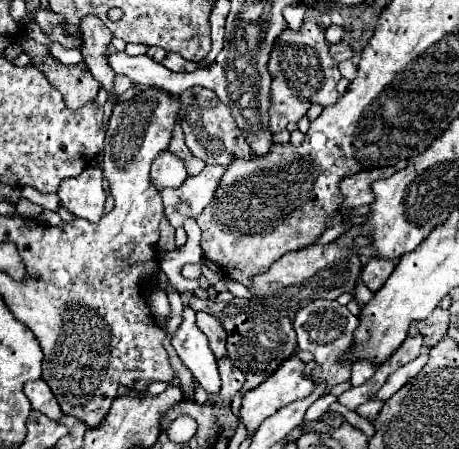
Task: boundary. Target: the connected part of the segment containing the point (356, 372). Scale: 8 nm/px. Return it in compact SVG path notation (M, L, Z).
M366 360L356 362L356 364L352 366L352 378L350 378L350 384L352 384L352 386L360 386L360 384L364 384L366 380L372 378L374 370L376 370L376 366L370 364L370 362L366 362Z

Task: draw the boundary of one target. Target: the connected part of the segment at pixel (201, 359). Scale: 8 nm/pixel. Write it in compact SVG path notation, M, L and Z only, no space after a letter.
M184 306L184 318L174 330L172 346L180 360L190 368L194 378L204 386L204 390L208 394L216 394L220 390L216 356L208 346L208 338L196 326L196 316L190 306Z

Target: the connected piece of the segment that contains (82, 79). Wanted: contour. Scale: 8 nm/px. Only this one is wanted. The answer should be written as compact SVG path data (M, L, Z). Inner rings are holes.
M30 38L24 40L22 48L32 58L32 64L36 64L44 72L48 82L52 82L54 88L58 88L68 108L80 108L96 98L100 84L92 78L84 62L64 66L54 56L44 54L44 44L38 44Z

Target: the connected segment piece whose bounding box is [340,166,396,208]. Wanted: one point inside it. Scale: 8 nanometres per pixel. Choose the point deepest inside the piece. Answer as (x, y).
(357, 190)

